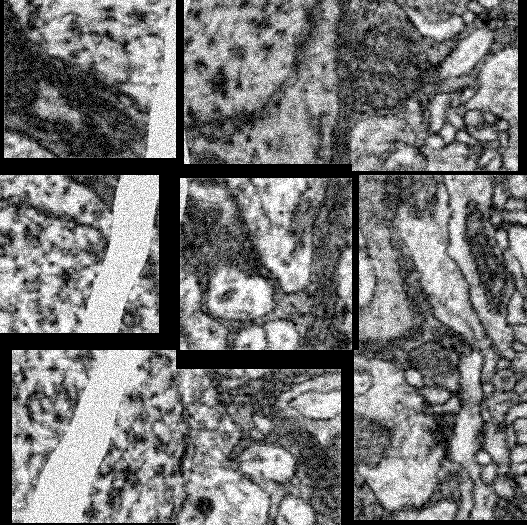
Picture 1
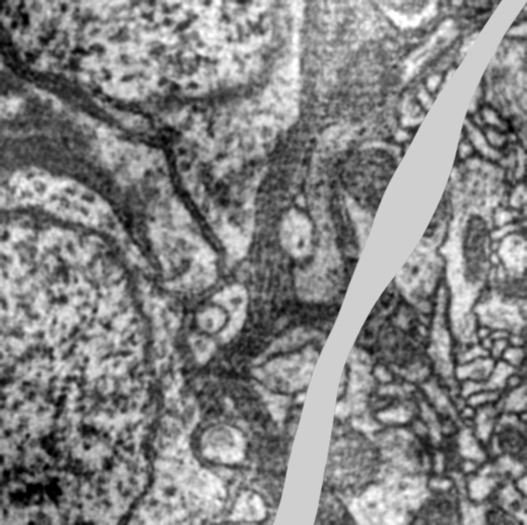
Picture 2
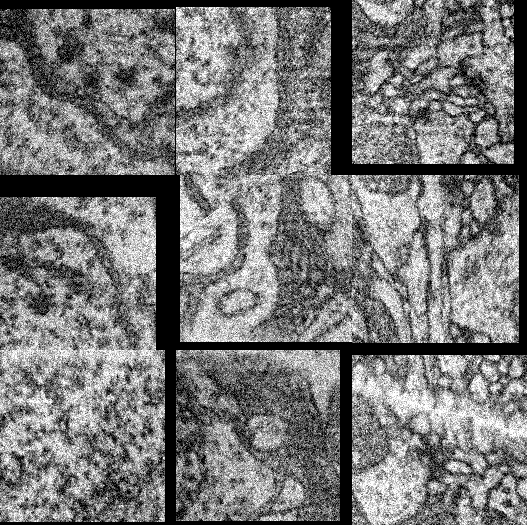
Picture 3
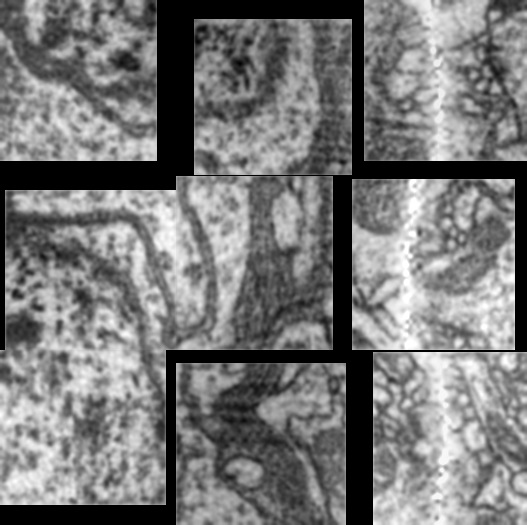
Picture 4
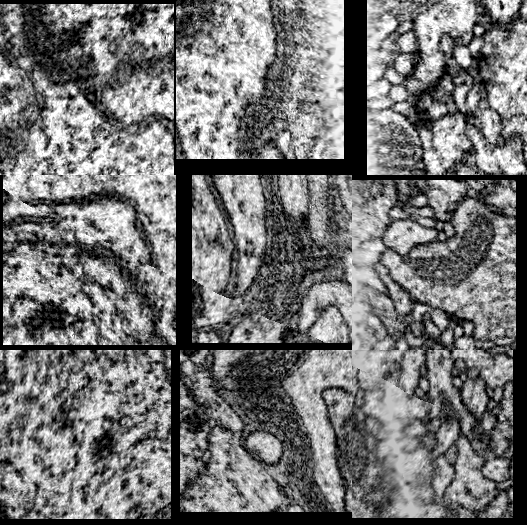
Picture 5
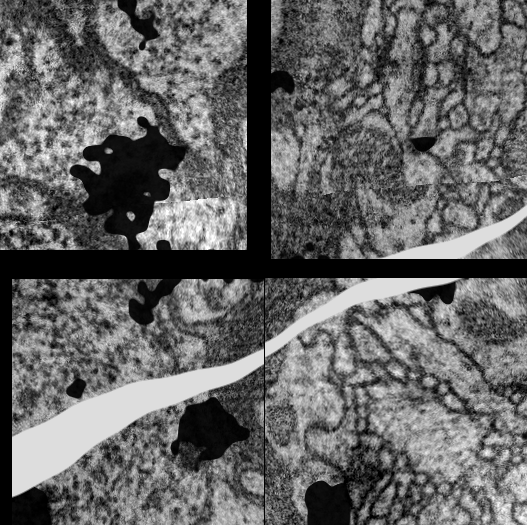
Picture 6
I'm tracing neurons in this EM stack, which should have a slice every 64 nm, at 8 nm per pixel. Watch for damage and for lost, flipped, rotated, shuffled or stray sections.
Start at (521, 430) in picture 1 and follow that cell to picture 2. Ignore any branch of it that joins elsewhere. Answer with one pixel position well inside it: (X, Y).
(518, 438)

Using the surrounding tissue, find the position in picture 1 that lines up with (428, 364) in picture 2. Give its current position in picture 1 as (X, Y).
(456, 371)

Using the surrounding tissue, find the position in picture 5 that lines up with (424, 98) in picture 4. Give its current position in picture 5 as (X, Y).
(404, 83)

